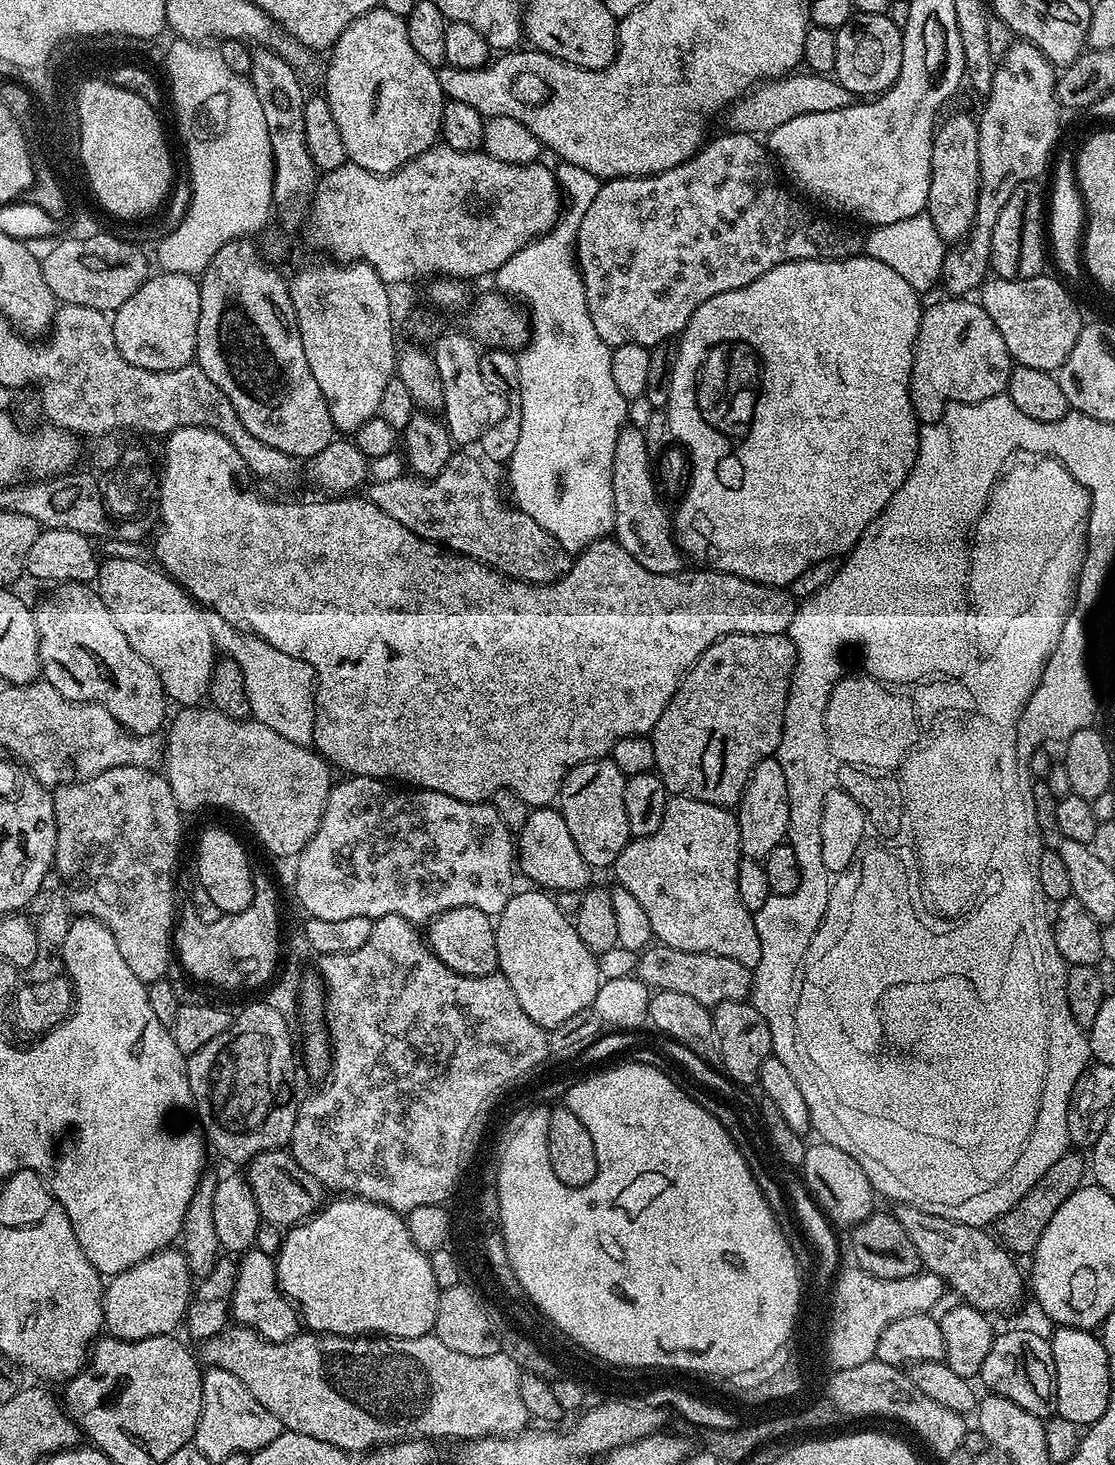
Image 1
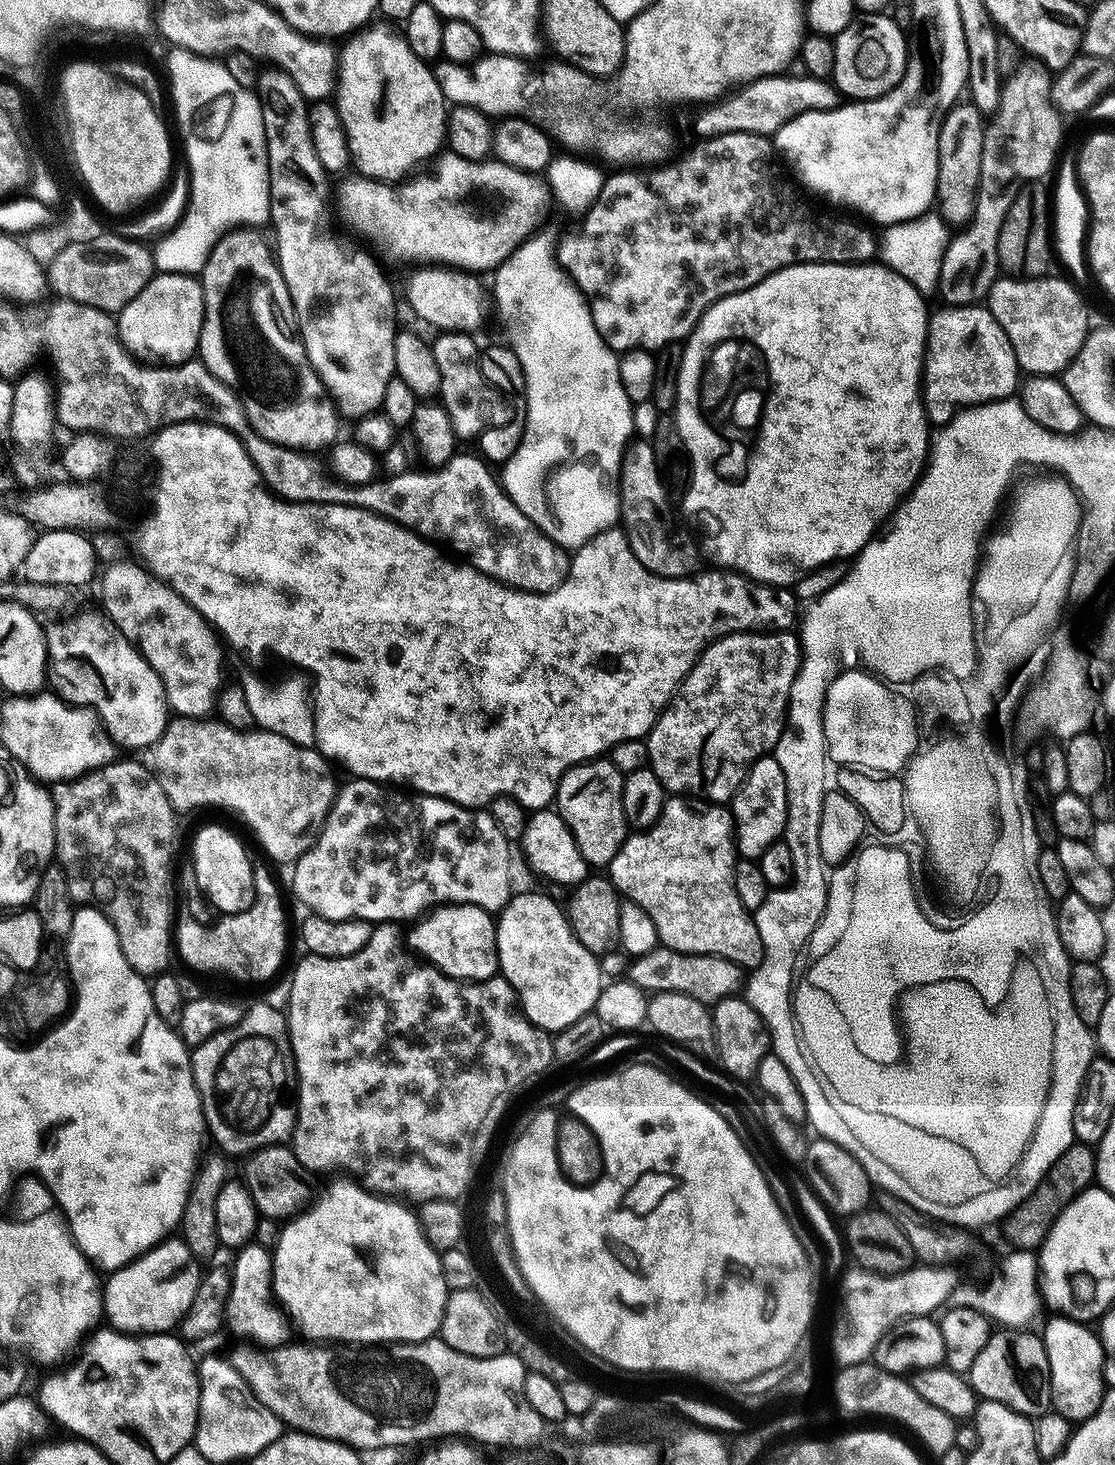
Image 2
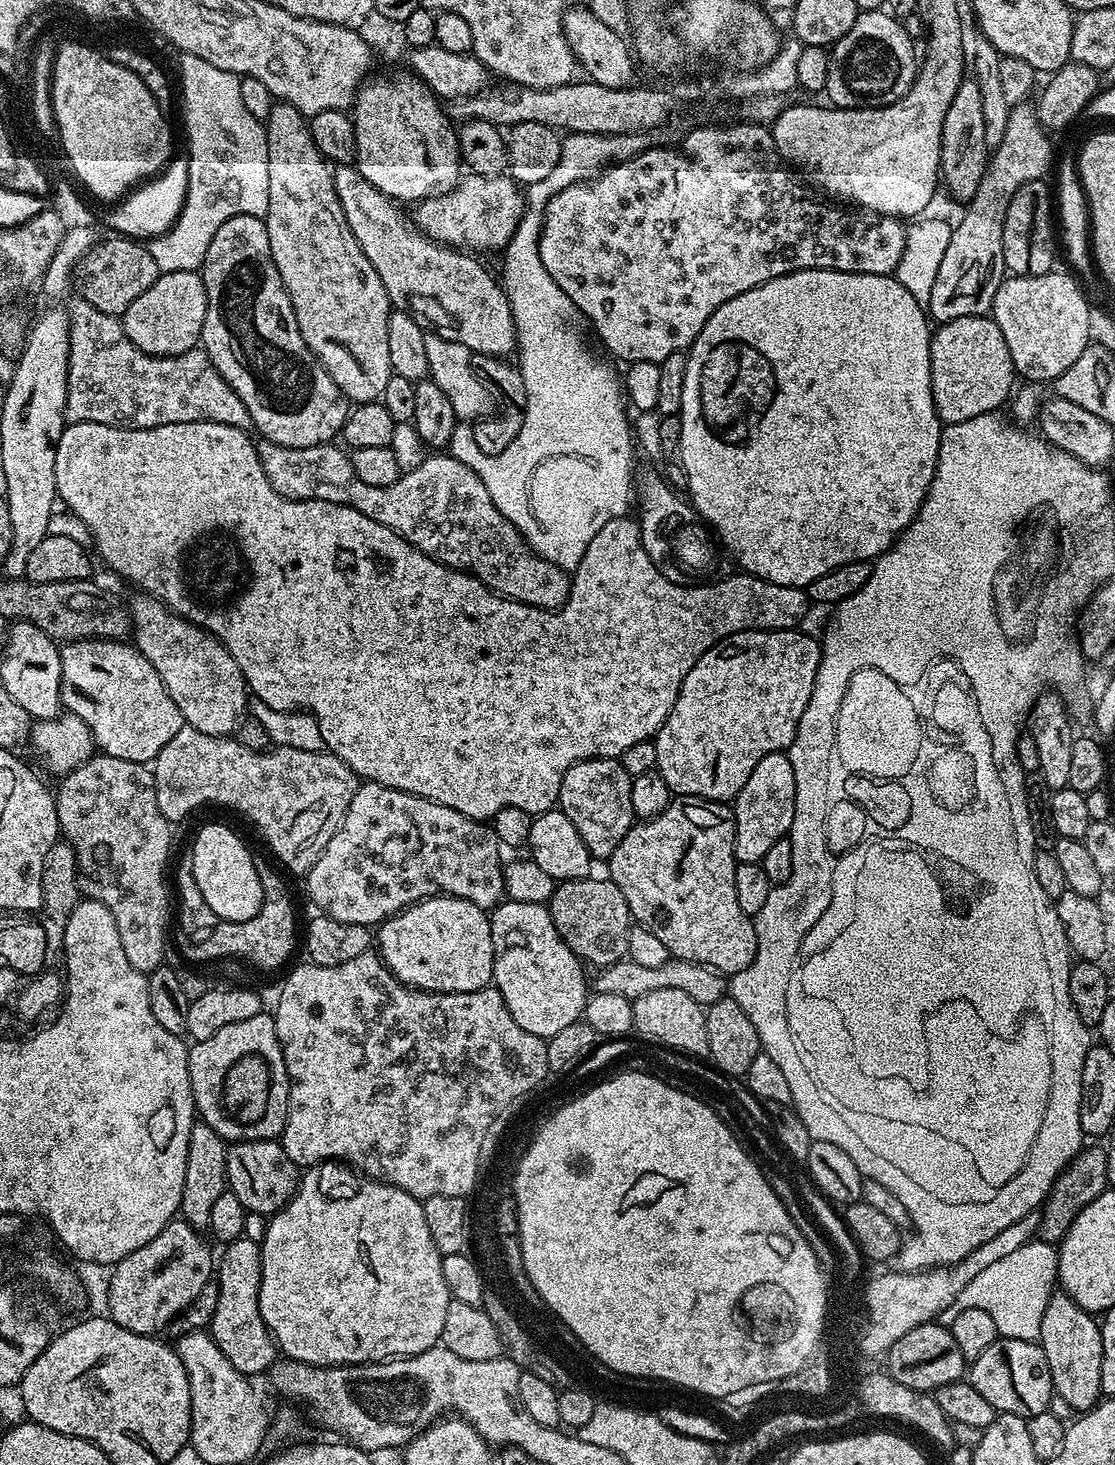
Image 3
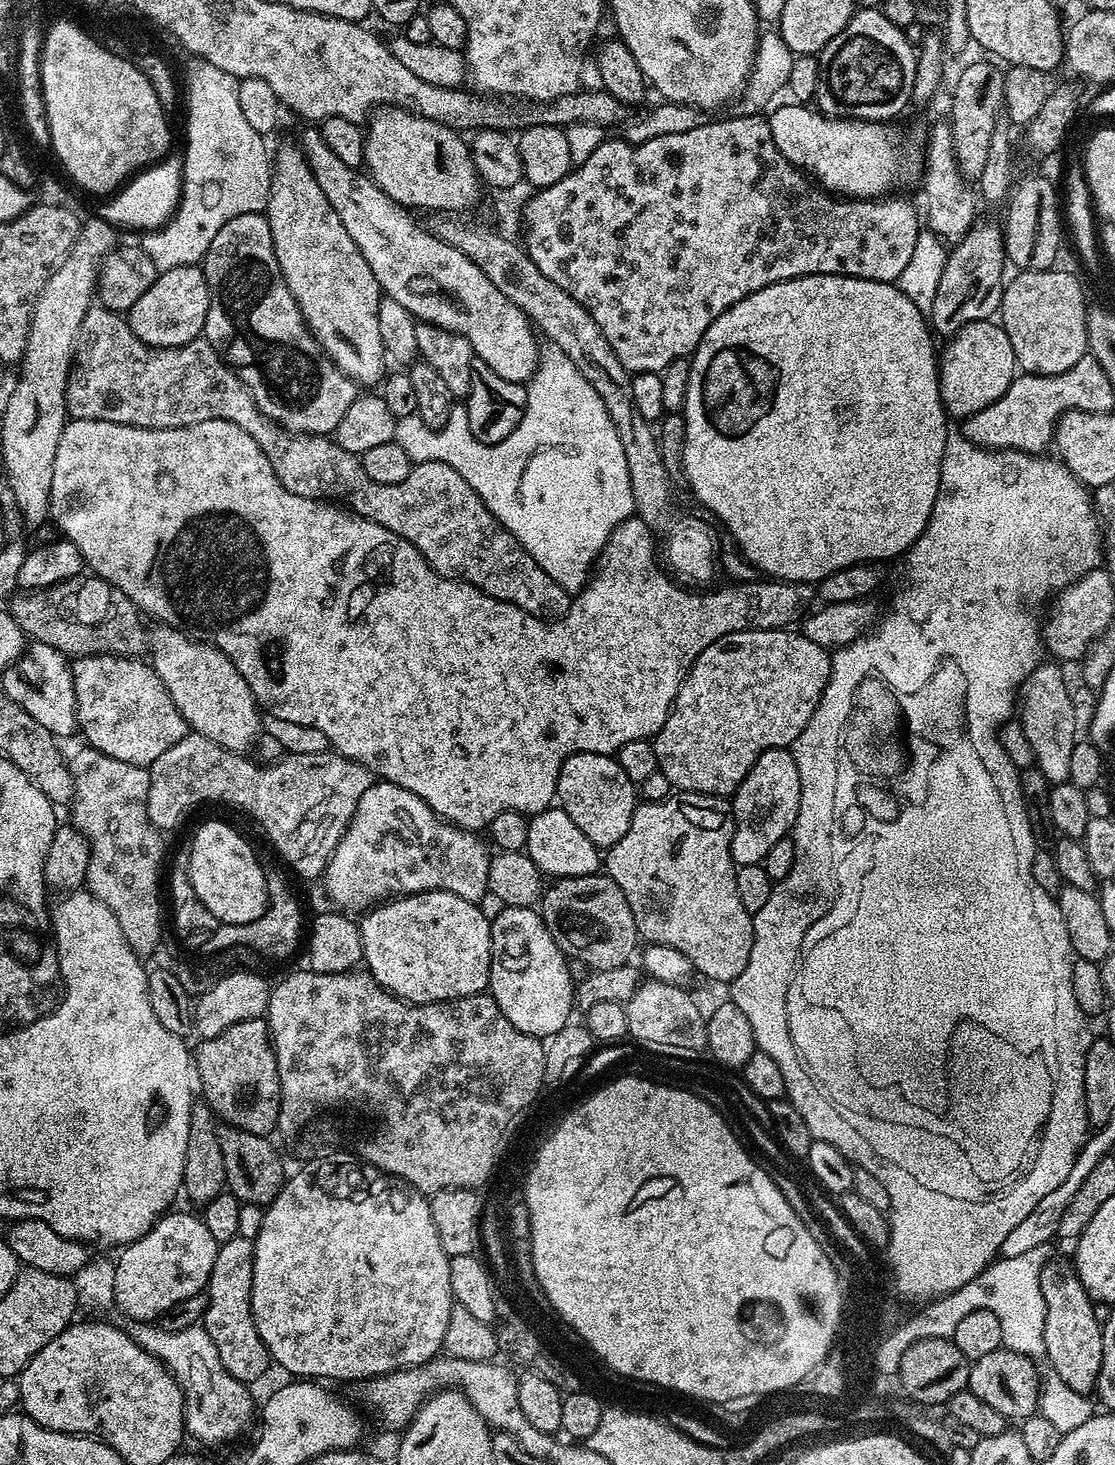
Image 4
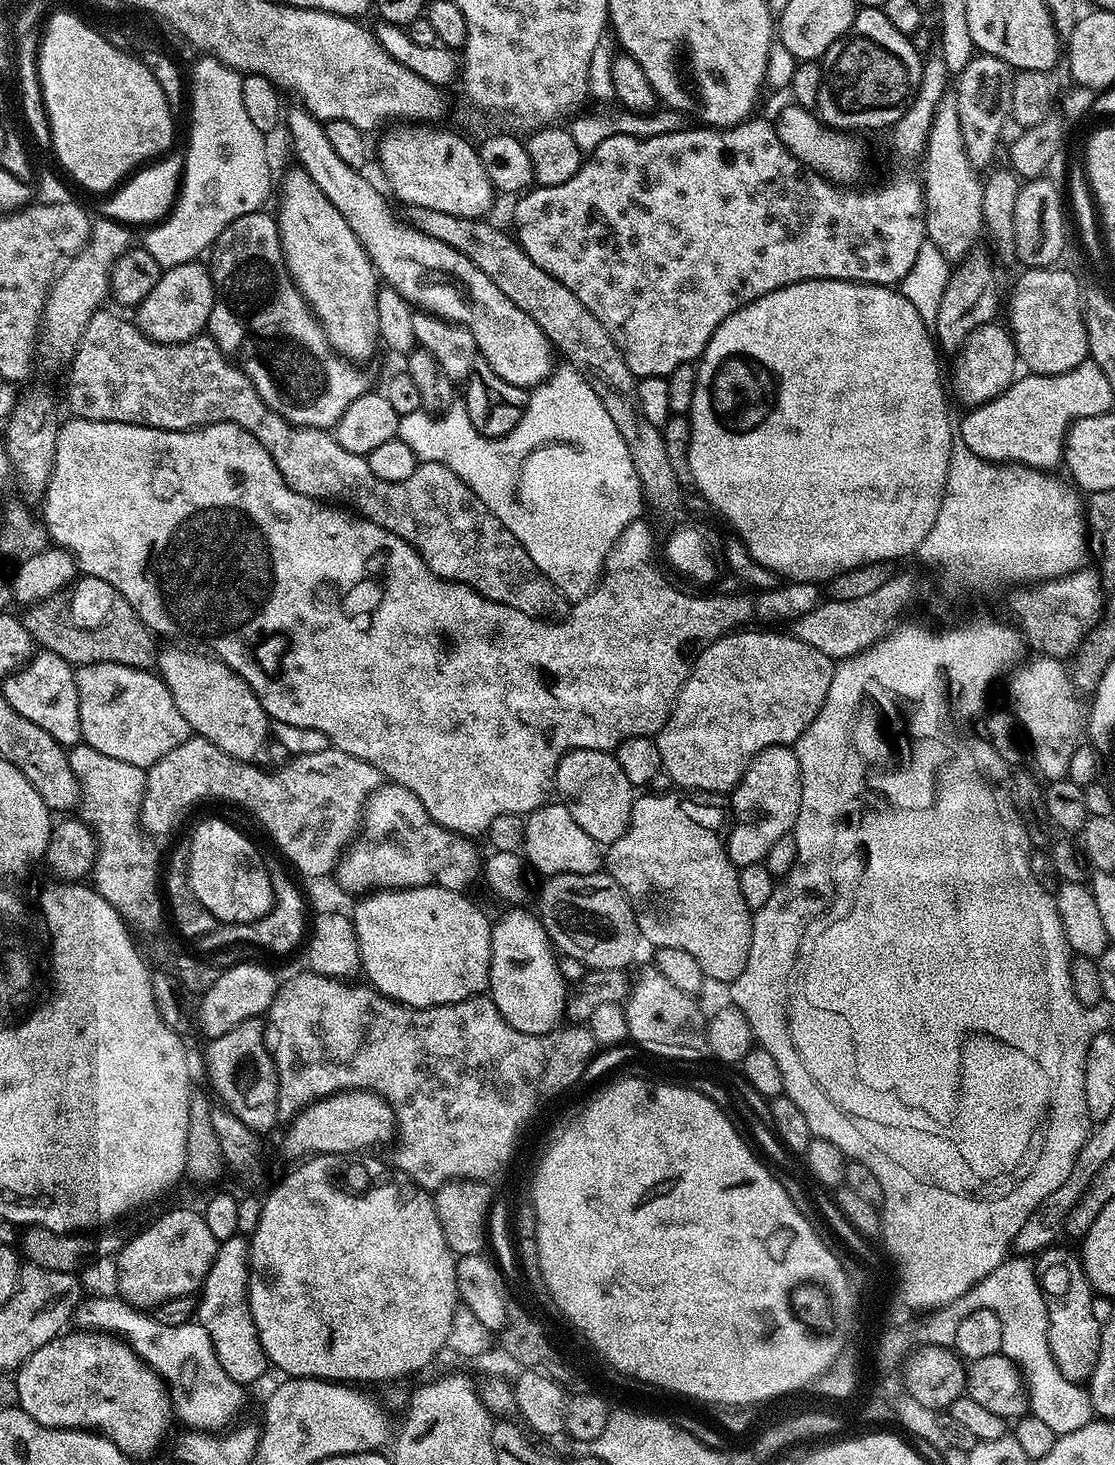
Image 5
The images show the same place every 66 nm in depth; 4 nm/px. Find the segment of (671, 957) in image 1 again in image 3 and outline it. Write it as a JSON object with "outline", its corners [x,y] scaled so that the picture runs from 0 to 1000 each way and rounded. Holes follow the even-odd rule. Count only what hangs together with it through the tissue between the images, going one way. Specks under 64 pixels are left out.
{"outline":[[[600,654],[594,659],[576,659],[565,655],[558,655],[550,658],[543,658],[535,666],[534,676],[540,678],[558,678],[558,681],[568,683],[576,681],[576,678],[583,678],[583,676],[612,676],[612,678],[619,678],[622,684],[636,687],[651,680],[651,669],[647,664],[626,657]]]}

